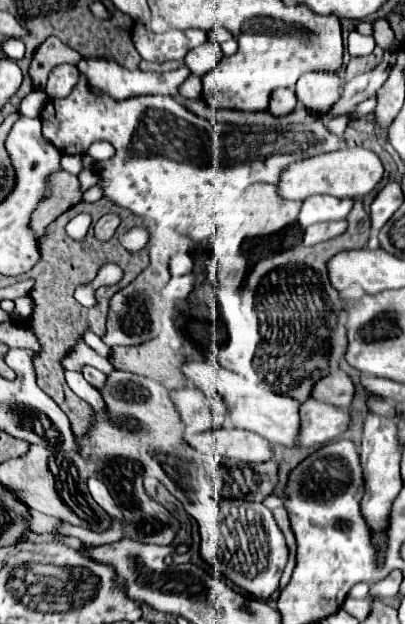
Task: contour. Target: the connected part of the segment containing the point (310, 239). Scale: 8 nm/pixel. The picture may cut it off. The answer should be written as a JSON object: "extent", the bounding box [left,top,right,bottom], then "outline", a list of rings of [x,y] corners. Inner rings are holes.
{"extent":[303,221,347,245],"outline":[[[339,221],[339,223],[317,223],[305,229],[303,235],[303,245],[317,245],[323,241],[331,241],[339,235],[343,235],[347,231],[347,221]]]}

